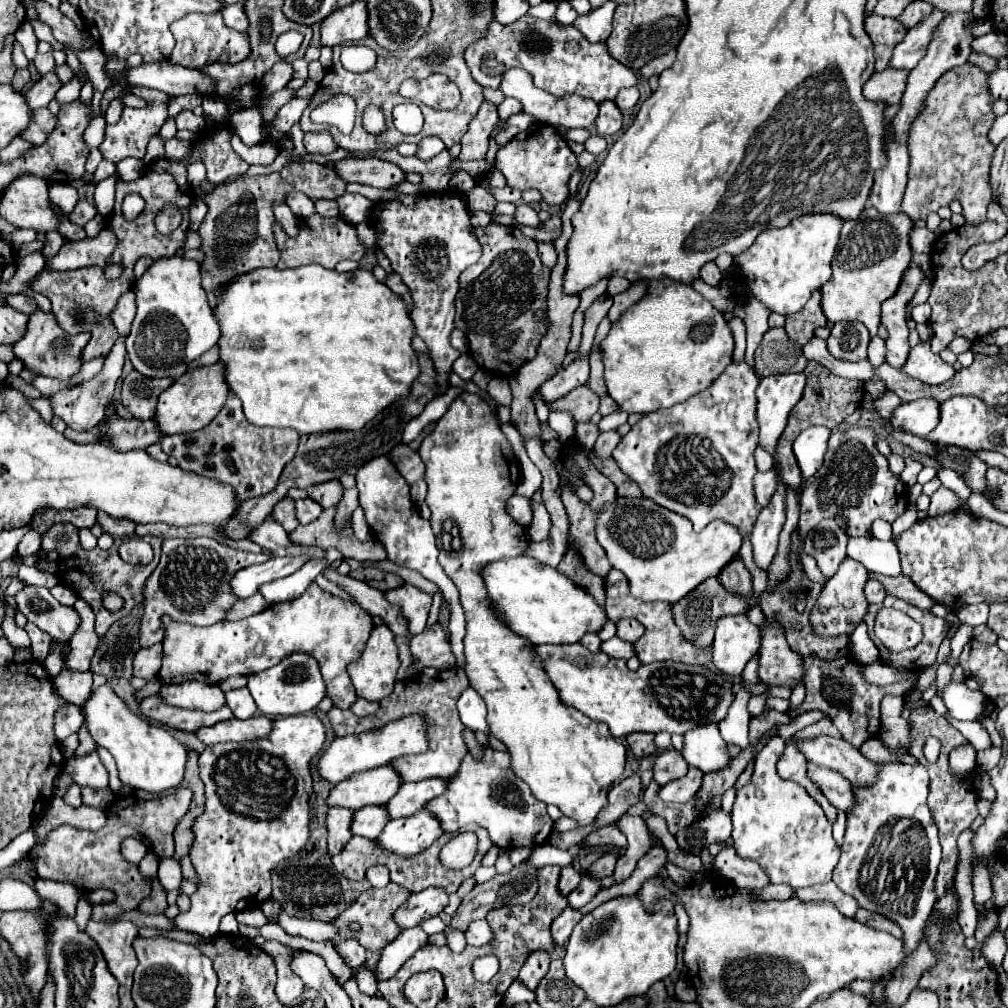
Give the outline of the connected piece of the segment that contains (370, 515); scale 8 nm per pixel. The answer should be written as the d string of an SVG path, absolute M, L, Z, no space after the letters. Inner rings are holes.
M388 456L374 458L374 462L366 462L366 466L362 466L362 470L358 470L356 482L358 482L358 490L360 490L360 508L364 510L366 522L370 526L374 538L384 546L384 550L388 554L388 560L398 564L398 566L416 570L424 578L436 582L442 588L446 600L450 602L450 622L448 622L450 646L452 646L452 652L458 660L456 666L462 668L464 666L462 638L464 638L464 626L466 624L464 624L464 612L462 612L462 606L460 606L460 600L458 600L458 590L456 590L454 582L444 574L444 570L438 562L438 548L436 548L436 540L434 540L430 522L426 522L418 514L416 506L412 504L410 486L398 474L398 470L388 460Z

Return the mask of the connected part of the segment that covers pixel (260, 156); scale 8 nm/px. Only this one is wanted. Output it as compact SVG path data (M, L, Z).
M232 133L231 144L233 150L242 156L248 164L262 164L262 166L270 166L276 156L278 156L278 150L264 142L264 144L258 144L256 146L246 146L241 139L234 133Z

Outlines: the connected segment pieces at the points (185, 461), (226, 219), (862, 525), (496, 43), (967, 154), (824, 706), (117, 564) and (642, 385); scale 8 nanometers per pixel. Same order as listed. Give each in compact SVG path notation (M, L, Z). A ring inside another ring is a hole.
M230 394L220 414L206 428L190 434L164 436L160 440L160 446L166 454L178 460L180 468L194 470L202 476L230 484L238 494L238 502L242 502L274 490L282 468L296 454L300 440L297 433L291 428L260 427L246 422L246 416L242 414L242 402L238 402L238 398Z
M318 162L306 164L290 164L282 172L254 176L254 178L238 178L236 182L218 186L210 196L206 196L208 214L198 230L202 238L200 250L204 252L204 260L200 264L202 286L206 292L220 294L220 290L230 284L234 278L248 274L256 268L276 266L280 260L280 252L272 234L272 204L284 202L286 192L298 190L308 198L338 198L346 192L346 182L334 174L330 166Z
M848 426L834 432L818 474L804 480L802 486L798 524L800 538L818 526L820 520L836 520L838 516L846 518L848 536L870 536L870 528L876 518L894 522L902 514L908 502L908 492L904 484L900 486L900 478L888 470L888 462L878 452L874 438L876 432L864 426Z
M522 16L516 22L506 24L506 26L502 26L500 22L492 22L492 26L488 26L488 34L476 44L468 46L466 64L470 66L472 78L484 88L498 88L498 82L502 82L504 70L512 66L520 66L528 74L532 74L536 88L542 88L554 96L578 94L584 98L592 98L594 102L614 100L620 88L630 88L638 84L638 76L630 68L622 66L612 56L608 56L606 44L590 44L582 36L582 32L578 32L574 26L560 26L556 22L546 22L546 20L538 20L532 16Z
M962 64L958 70L948 70L938 78L934 84L934 90L926 94L926 108L922 108L922 114L914 118L914 126L910 128L910 172L908 172L908 184L902 200L902 212L908 214L914 220L926 220L930 212L938 212L938 208L948 206L952 200L958 200L962 204L963 215L968 224L978 224L986 220L986 208L992 200L990 190L990 166L996 146L990 142L988 132L994 122L992 112L994 98L988 88L988 72L978 68L976 64Z
M802 656L804 662L804 684L806 684L806 698L798 708L788 710L788 716L794 718L798 714L810 712L810 710L820 710L832 716L834 726L840 730L840 734L844 736L844 740L848 740L852 746L860 748L866 740L874 738L878 732L878 714L880 714L880 702L884 696L900 696L904 698L912 686L914 680L912 678L904 678L886 686L876 686L866 682L864 674L862 674L862 664L858 664L852 656L846 658L834 658L830 662L822 660L822 658L806 658Z
M54 524L44 536L42 536L42 550L58 550L60 552L60 558L58 558L58 578L70 586L78 596L82 596L86 602L90 602L90 606L94 608L96 612L96 628L106 628L116 622L118 618L126 616L136 604L142 602L142 586L146 582L146 578L154 572L154 568L158 566L158 558L160 558L160 546L162 546L162 540L160 538L154 538L150 536L150 546L154 550L154 560L146 566L132 566L132 564L126 564L120 556L118 556L118 542L114 542L114 546L110 550L100 550L100 548L94 548L94 550L82 550L80 544L78 544L78 528L72 526L72 524ZM104 592L114 592L118 594L122 600L124 600L124 606L118 610L118 612L110 612L104 608L104 602L102 602L102 594Z
M654 280L648 294L628 308L602 340L604 382L622 410L648 414L706 390L732 362L732 352L734 334L722 312L690 284Z

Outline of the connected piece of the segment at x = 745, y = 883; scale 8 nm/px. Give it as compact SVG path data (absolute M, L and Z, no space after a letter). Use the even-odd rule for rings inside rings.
M726 844L714 856L714 870L736 888L764 888L768 884L768 876L758 862L738 858L736 850Z

